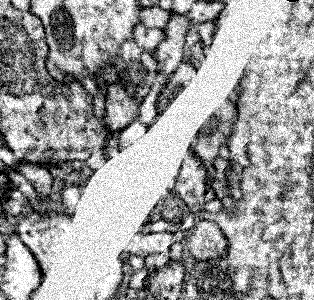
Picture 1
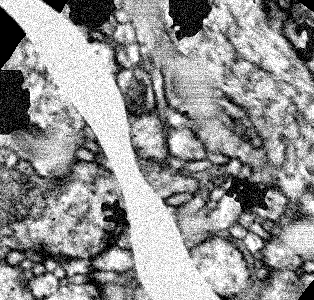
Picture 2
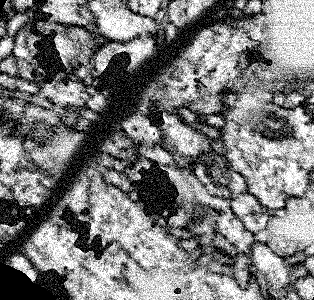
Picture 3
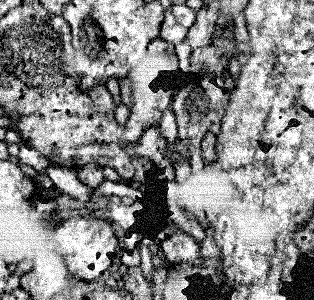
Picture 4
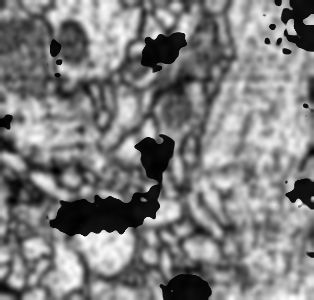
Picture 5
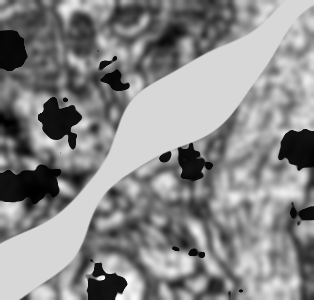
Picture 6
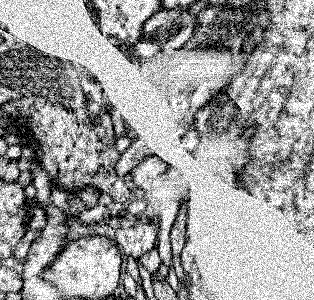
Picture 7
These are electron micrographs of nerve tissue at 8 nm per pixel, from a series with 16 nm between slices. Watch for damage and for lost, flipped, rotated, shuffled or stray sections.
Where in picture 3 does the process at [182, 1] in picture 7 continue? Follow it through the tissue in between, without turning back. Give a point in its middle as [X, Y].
[245, 203]

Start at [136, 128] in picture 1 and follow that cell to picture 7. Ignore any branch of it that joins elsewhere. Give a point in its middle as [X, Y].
[150, 174]

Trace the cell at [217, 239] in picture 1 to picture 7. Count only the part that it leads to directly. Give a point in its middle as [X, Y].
[165, 295]

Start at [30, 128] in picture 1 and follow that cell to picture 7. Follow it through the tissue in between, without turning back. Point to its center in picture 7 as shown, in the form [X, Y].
[32, 69]

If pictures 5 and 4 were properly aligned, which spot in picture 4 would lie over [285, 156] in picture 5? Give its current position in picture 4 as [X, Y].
[304, 154]

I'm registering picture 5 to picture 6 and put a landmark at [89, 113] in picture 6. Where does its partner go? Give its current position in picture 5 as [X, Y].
[77, 118]

